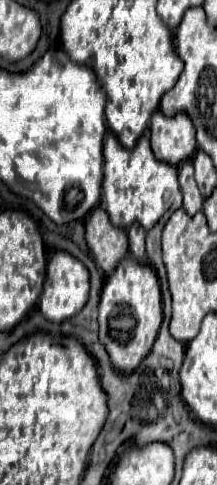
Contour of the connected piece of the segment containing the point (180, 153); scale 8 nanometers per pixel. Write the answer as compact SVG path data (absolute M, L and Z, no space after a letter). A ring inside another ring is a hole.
M155 111L151 117L151 149L157 159L177 165L179 161L191 159L197 151L195 143L195 125L189 113L175 113L167 117Z

